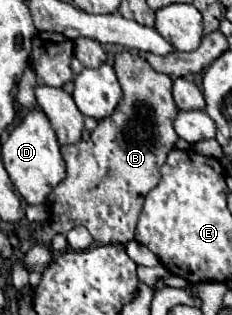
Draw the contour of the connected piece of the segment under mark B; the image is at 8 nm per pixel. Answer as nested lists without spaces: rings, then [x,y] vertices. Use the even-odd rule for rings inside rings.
[[[130,51],[116,55],[114,69],[122,83],[122,103],[118,111],[98,121],[90,141],[82,139],[80,143],[60,147],[68,171],[66,179],[48,197],[52,221],[36,231],[42,243],[50,243],[52,235],[66,233],[74,225],[84,225],[98,243],[130,243],[144,197],[158,185],[162,177],[160,169],[178,141],[172,127],[178,115],[172,99],[172,79],[164,73],[156,73],[138,53]]]

